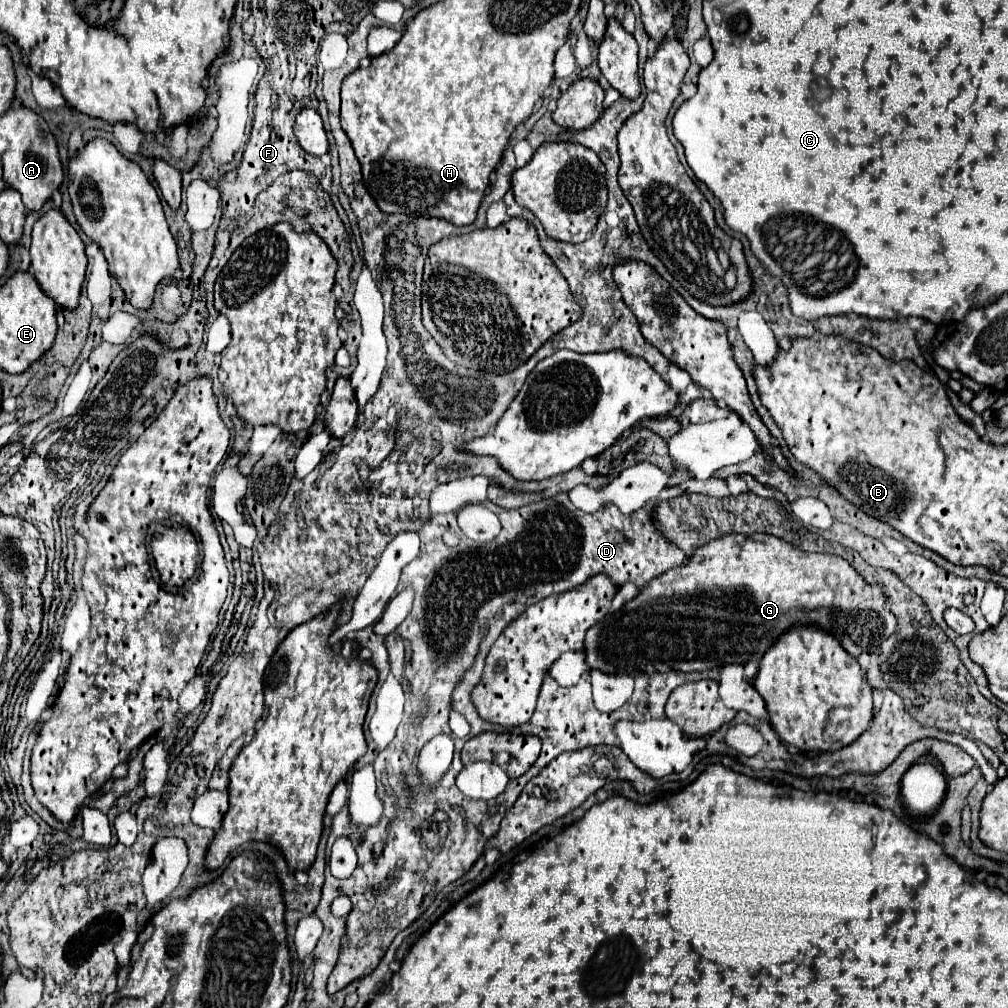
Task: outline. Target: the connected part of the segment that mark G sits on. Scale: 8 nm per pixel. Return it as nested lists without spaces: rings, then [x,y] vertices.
[[[726,534],[700,546],[686,564],[650,580],[624,608],[594,624],[586,632],[584,656],[590,670],[600,670],[610,676],[654,672],[658,662],[660,666],[666,664],[668,670],[700,672],[732,662],[746,664],[748,660],[760,660],[778,634],[806,620],[834,634],[856,658],[876,650],[898,630],[898,618],[886,608],[884,590],[876,584],[868,584],[856,568],[840,556],[810,554],[772,534]]]

